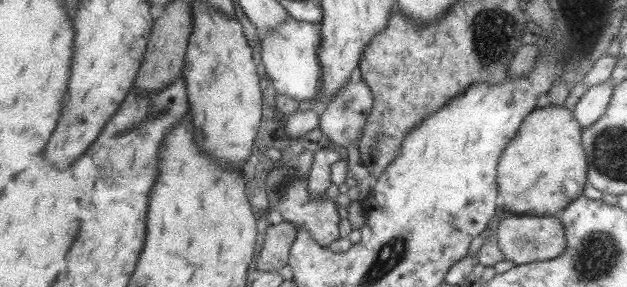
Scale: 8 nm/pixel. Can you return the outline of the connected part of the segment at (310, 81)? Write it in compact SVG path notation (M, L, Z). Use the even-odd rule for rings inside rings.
M288 16L284 24L268 30L261 39L261 60L273 88L279 94L295 100L314 99L320 87L320 61L316 48L320 44L319 27L314 23L301 22Z

